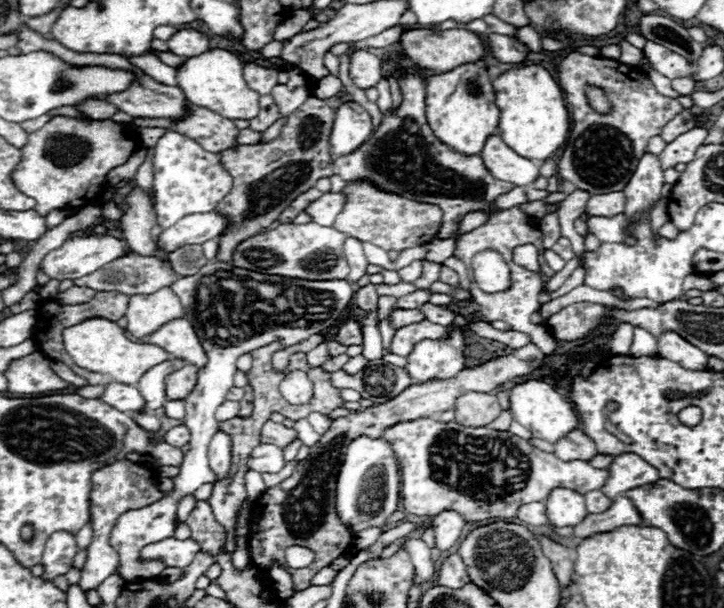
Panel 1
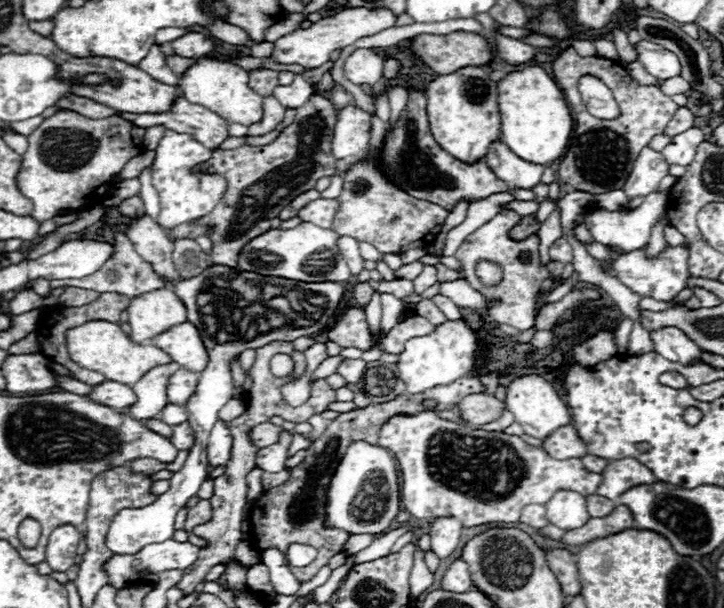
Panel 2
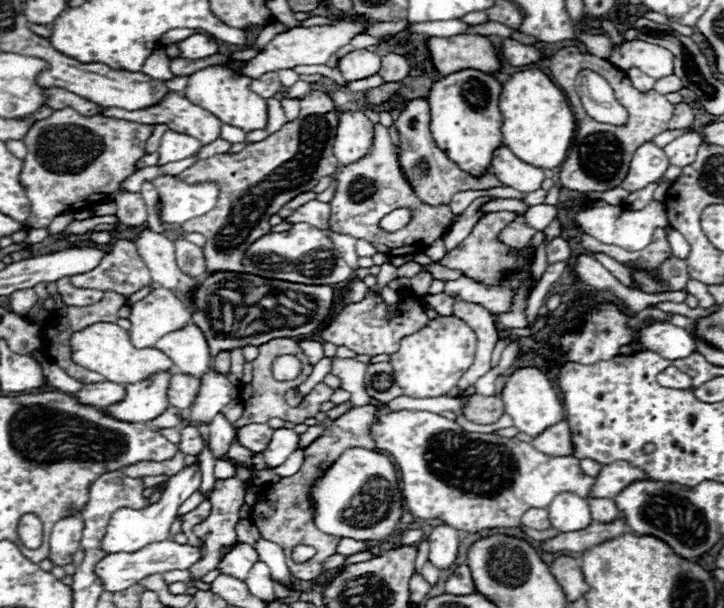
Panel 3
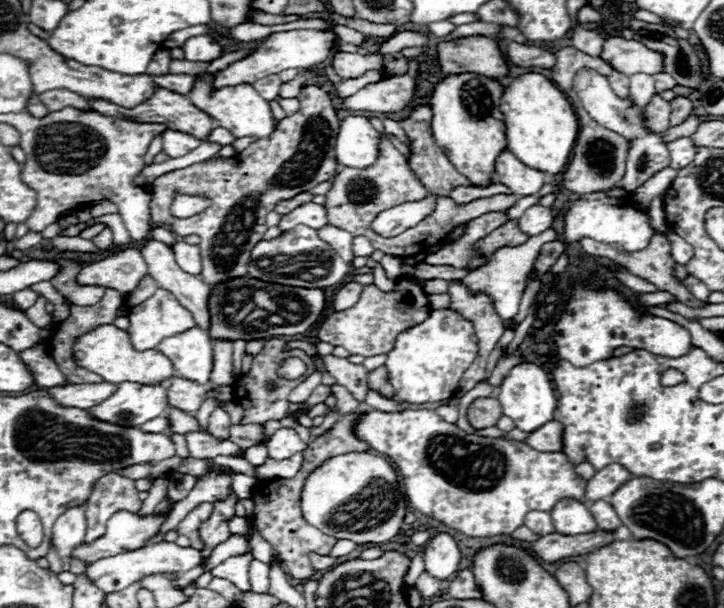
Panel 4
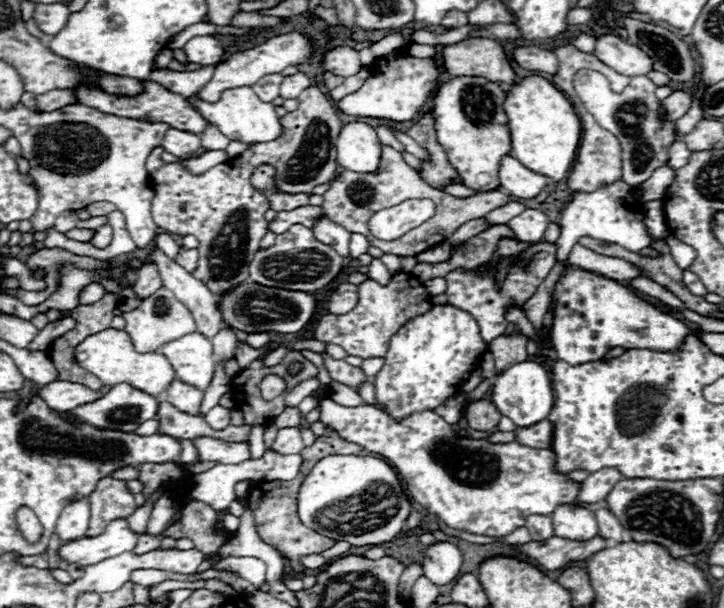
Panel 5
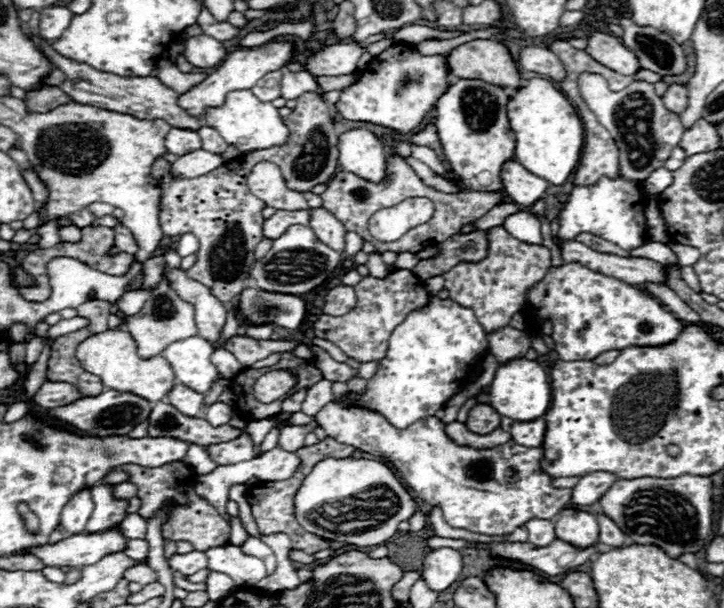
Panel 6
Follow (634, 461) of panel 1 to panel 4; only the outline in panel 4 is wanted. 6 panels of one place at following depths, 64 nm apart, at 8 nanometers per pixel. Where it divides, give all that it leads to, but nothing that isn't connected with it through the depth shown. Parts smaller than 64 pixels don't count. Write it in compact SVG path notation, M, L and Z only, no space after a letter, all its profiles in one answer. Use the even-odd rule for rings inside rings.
M610 464L598 470L586 488L586 500L608 500L624 482L628 482L632 474L622 464Z

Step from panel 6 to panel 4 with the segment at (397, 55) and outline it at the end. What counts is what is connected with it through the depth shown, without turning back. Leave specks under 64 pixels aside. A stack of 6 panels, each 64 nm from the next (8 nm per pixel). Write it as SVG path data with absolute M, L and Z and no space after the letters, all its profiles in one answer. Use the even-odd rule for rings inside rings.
M410 62L410 72L406 76L386 78L376 84L368 84L354 96L348 96L344 100L344 106L362 112L404 112L408 106L412 106L416 74L418 64Z

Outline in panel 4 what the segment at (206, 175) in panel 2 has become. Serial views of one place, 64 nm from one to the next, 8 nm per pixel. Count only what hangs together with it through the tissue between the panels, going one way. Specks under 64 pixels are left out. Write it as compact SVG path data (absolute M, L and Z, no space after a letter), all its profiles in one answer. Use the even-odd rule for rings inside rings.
M166 130L162 134L162 152L168 158L180 158L188 152L192 152L194 148L198 148L202 144L202 140L196 140L194 136L176 132L176 130ZM176 194L174 202L170 206L170 212L176 218L188 218L188 216L194 216L194 214L204 212L208 206L210 206L210 200L208 198L188 196L188 194Z

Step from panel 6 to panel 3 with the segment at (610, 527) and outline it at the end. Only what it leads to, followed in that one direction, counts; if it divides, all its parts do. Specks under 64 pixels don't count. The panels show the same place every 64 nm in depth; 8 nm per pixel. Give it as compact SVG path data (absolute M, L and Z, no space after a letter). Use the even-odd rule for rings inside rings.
M590 496L586 500L588 500L592 520L596 520L596 522L608 522L608 520L614 520L618 516L618 508L616 508L614 500L590 498Z

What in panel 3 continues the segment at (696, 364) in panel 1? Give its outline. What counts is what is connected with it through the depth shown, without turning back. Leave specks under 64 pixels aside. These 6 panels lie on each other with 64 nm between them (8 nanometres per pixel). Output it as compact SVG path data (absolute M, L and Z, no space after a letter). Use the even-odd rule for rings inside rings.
M670 322L644 326L640 334L640 344L666 360L680 360L696 352L696 342L692 340L692 336L684 328L678 328Z

